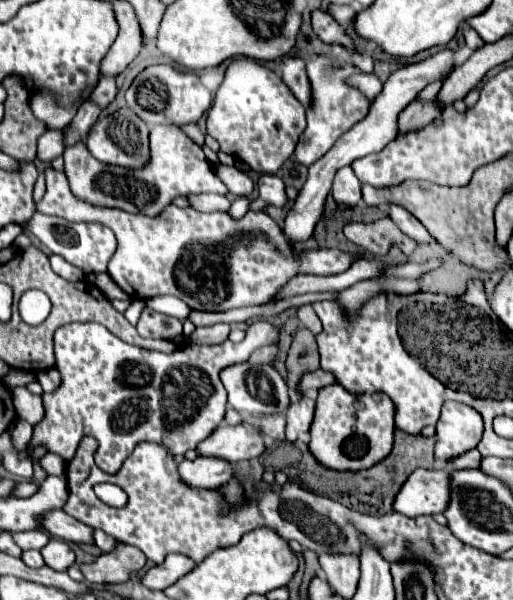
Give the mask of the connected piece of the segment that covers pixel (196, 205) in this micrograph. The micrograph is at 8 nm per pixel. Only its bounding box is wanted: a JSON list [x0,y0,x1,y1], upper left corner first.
[186,194,230,214]

